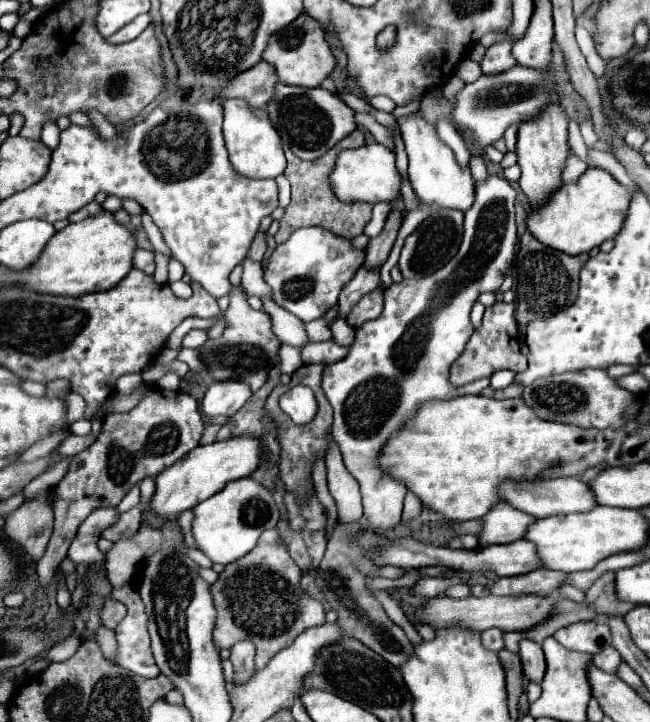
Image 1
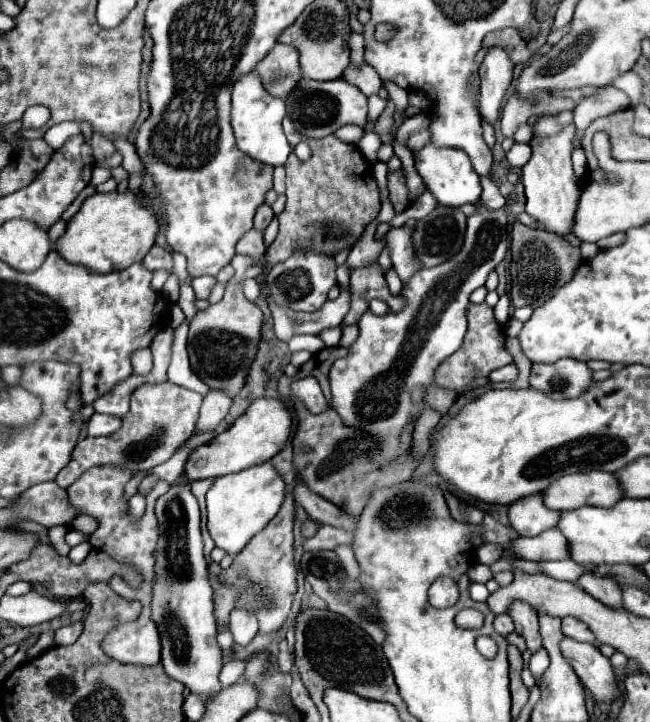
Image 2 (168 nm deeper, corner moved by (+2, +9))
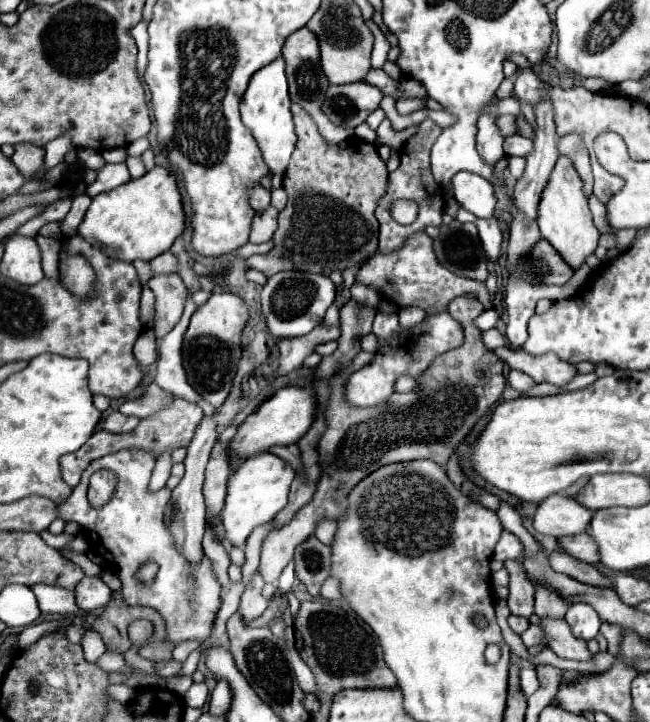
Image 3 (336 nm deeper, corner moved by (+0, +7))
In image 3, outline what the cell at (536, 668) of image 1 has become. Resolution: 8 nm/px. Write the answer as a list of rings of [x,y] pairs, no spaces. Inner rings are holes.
[[[507,560],[505,568],[509,572],[509,610],[511,614],[531,618],[533,616],[533,604],[535,604],[535,590],[533,582],[529,580],[523,564],[515,560]]]

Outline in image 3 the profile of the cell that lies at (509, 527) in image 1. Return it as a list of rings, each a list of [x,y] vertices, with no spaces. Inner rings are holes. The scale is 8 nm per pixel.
[[[553,494],[539,504],[533,524],[539,534],[551,534],[557,538],[575,536],[589,528],[593,514],[593,510],[581,506],[577,500]]]

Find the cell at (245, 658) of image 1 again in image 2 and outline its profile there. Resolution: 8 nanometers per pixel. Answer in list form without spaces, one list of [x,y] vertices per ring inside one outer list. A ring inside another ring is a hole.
[[[235,608],[229,618],[229,632],[235,638],[237,646],[247,646],[257,634],[257,620],[245,608]]]

